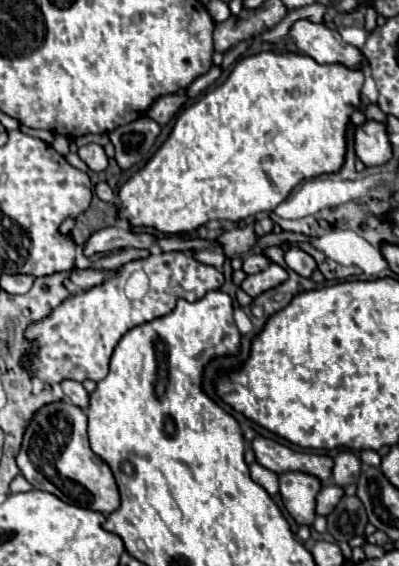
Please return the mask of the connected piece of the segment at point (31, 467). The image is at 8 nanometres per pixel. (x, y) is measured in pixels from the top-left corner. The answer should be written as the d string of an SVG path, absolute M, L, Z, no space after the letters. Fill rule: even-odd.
M66 400L44 404L32 416L16 464L34 488L46 490L68 504L102 514L110 514L120 506L120 494L110 466L90 450L86 412Z

